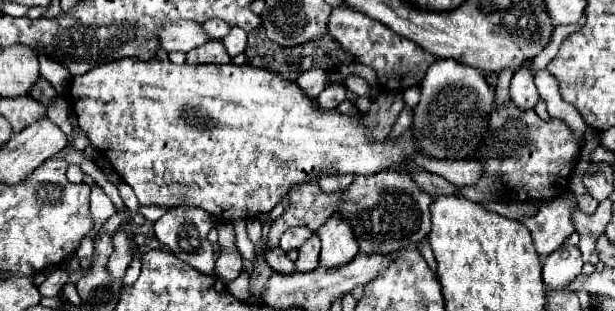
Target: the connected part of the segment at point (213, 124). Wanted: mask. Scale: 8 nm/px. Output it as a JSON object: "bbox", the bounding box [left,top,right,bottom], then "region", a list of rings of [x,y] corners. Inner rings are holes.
{"bbox":[68,50,418,222],"region":[[[158,50],[156,56],[148,62],[142,60],[114,60],[110,64],[102,64],[90,72],[86,72],[86,76],[78,76],[72,78],[70,88],[68,88],[68,102],[80,122],[80,128],[88,134],[90,142],[104,152],[104,156],[108,158],[110,166],[114,168],[114,172],[122,178],[122,182],[126,182],[128,186],[132,186],[136,198],[140,200],[142,206],[150,206],[150,204],[158,204],[158,206],[190,206],[190,208],[202,208],[208,214],[212,214],[216,220],[222,222],[236,222],[236,220],[248,220],[248,218],[256,218],[260,214],[270,212],[276,204],[280,204],[282,196],[288,192],[290,186],[298,184],[298,182],[306,182],[312,178],[320,178],[320,176],[344,176],[344,174],[354,174],[354,176],[368,176],[368,174],[376,174],[380,170],[386,168],[394,168],[398,170],[402,166],[402,162],[410,162],[410,156],[414,152],[418,152],[414,148],[414,140],[410,140],[410,130],[404,132],[404,136],[396,142],[384,140],[382,144],[372,144],[370,136],[366,134],[366,128],[360,124],[362,118],[352,118],[352,116],[344,116],[338,110],[334,112],[318,112],[318,108],[314,108],[314,100],[306,98],[302,94],[302,90],[298,90],[298,86],[294,82],[286,82],[280,76],[274,76],[274,72],[266,72],[266,68],[254,68],[250,64],[226,64],[226,66],[216,66],[216,64],[202,64],[202,66],[188,66],[188,64],[172,64],[168,58],[168,53],[164,50]]]}

